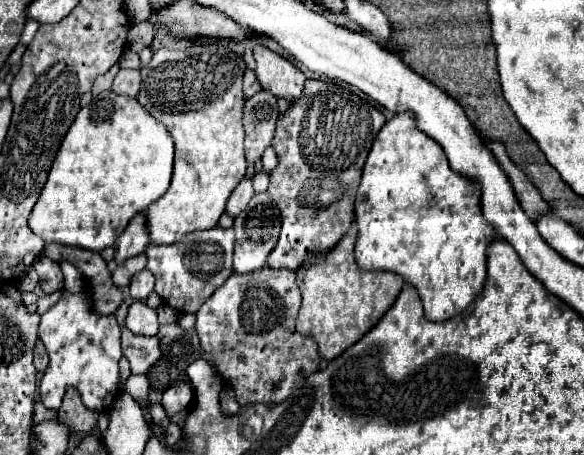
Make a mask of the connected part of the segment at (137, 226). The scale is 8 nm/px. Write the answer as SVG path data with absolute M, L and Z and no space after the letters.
M139 212L123 230L123 234L115 242L115 262L117 266L125 264L127 258L143 252L149 244L147 230L145 230L145 214Z

